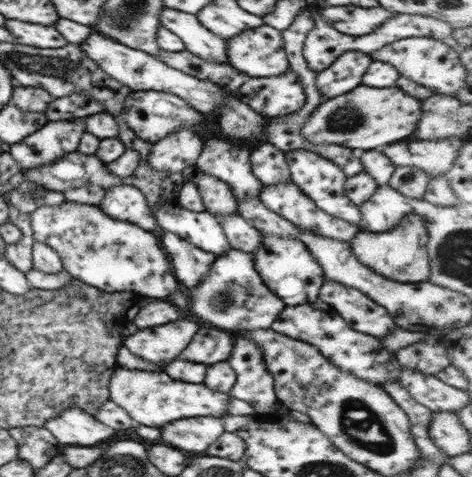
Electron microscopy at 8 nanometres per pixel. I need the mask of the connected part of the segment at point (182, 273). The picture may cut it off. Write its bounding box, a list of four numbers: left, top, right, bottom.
[157,231,216,289]

